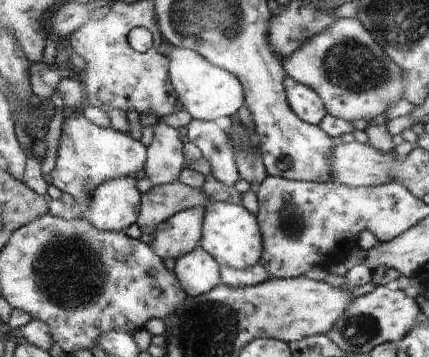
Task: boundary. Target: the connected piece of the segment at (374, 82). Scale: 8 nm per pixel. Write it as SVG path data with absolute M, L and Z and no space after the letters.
M339 18L330 30L321 35L315 35L299 47L293 55L283 58L287 75L313 88L325 101L326 110L333 116L345 121L373 121L384 118L384 113L396 102L403 98L405 93L405 76L402 68L396 64L383 49L375 43L369 29L358 18Z

